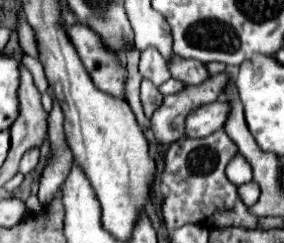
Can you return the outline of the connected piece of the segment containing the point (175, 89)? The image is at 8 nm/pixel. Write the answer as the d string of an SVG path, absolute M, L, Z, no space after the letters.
M170 78L170 80L168 80L168 82L164 82L158 90L160 90L160 94L162 94L162 96L170 96L170 94L178 94L178 92L182 92L182 90L184 90L184 84L180 84L178 80Z

